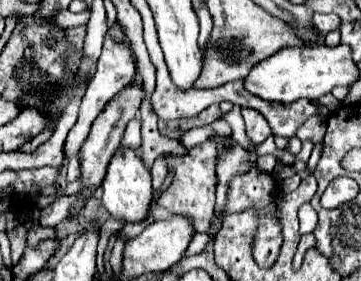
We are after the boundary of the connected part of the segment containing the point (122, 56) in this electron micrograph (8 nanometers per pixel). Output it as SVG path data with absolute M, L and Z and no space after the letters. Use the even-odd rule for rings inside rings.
M125 40L125 46L103 46L101 56L97 60L97 72L95 76L91 78L89 86L87 86L87 92L81 100L81 108L79 108L79 118L75 122L75 126L71 128L69 136L67 136L67 142L65 142L65 156L67 156L67 178L69 180L75 180L79 178L81 174L81 162L79 162L79 154L81 154L81 146L85 144L87 136L89 136L89 130L95 122L95 118L103 112L103 108L119 94L123 92L125 88L129 88L129 84L133 84L135 80L135 74L137 74L137 62L135 62L135 54L133 50L129 48L127 40Z

